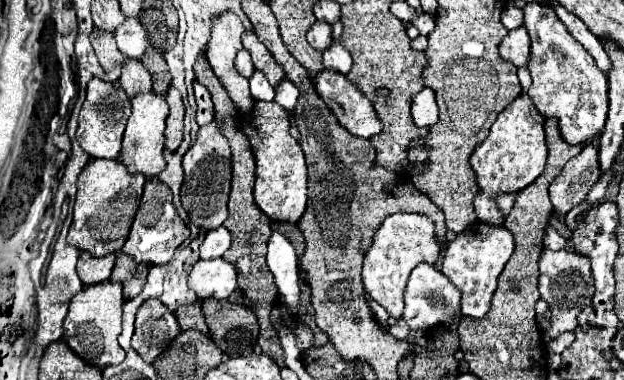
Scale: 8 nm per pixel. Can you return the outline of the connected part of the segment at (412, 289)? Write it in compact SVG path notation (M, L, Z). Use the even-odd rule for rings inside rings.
M417 265L409 277L405 289L405 321L409 321L411 329L429 329L433 325L441 325L443 321L451 321L459 315L461 301L455 285L433 265Z

